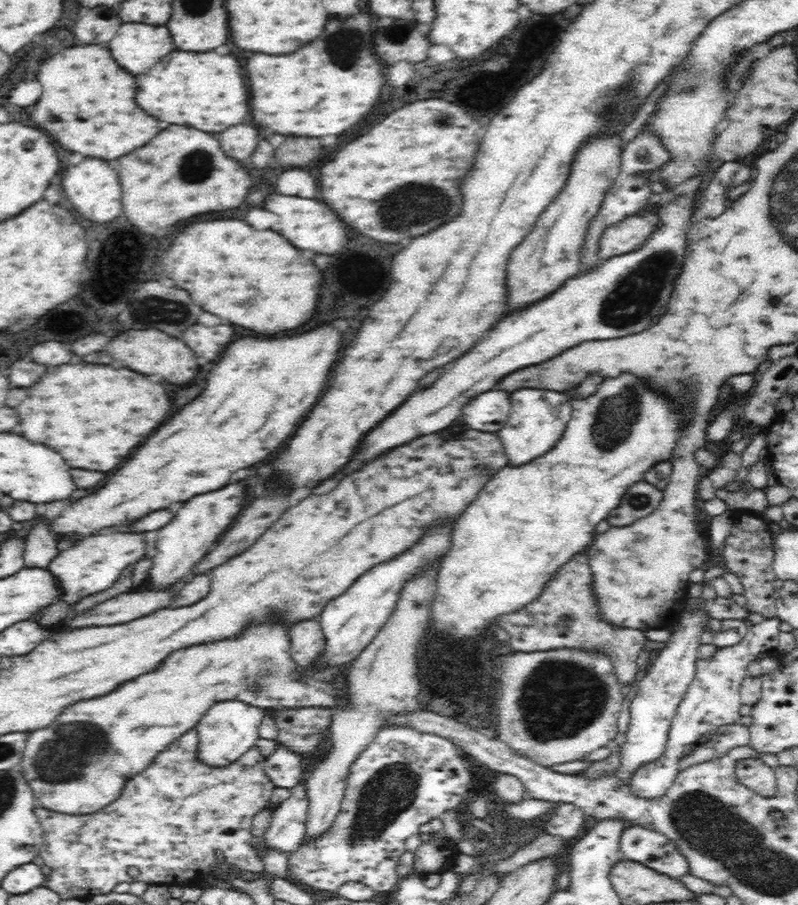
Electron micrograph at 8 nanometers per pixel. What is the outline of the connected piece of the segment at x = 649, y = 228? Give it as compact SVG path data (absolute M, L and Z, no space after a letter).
M634 215L609 226L598 244L598 256L604 260L640 248L655 230L655 221L646 222L646 215Z

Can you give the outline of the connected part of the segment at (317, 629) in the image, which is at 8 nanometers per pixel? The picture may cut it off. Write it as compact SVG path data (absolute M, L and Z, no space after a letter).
M308 619L290 625L289 636L292 660L301 668L314 666L325 652L326 638L318 621Z

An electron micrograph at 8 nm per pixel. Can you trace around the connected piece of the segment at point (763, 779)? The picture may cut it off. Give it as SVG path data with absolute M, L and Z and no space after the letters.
M759 758L737 760L735 764L739 782L765 797L772 796L776 792L774 769Z

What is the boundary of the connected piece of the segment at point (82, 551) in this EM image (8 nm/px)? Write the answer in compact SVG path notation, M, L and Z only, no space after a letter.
M118 532L118 534L98 534L98 536L80 538L78 544L74 542L67 548L68 550L63 549L60 554L57 554L47 568L58 578L64 592L64 602L74 604L88 594L96 594L110 588L124 569L140 562L146 556L148 540L146 534Z

